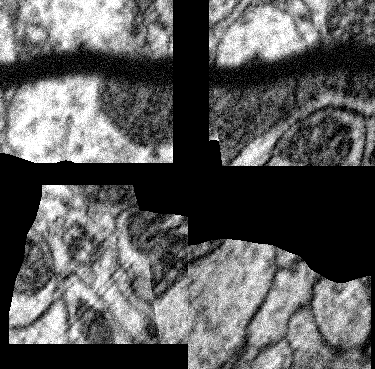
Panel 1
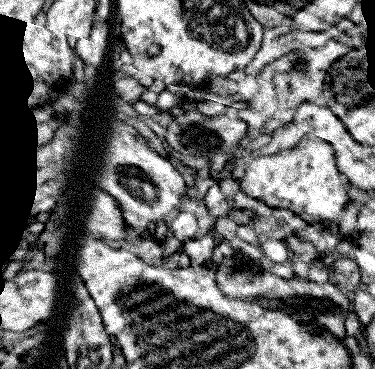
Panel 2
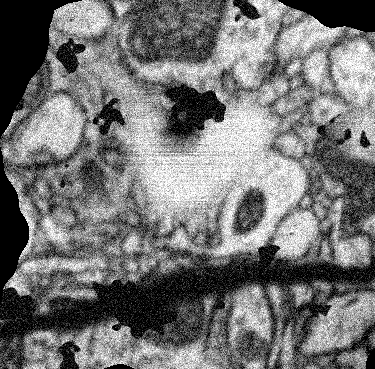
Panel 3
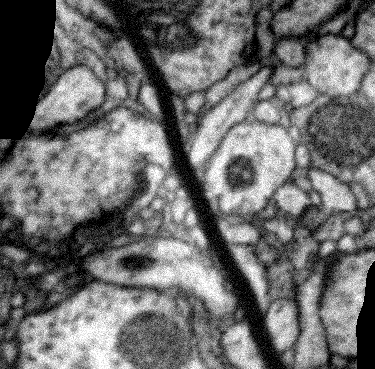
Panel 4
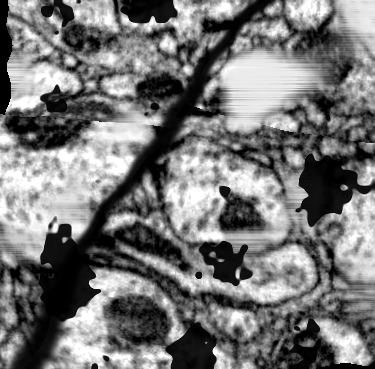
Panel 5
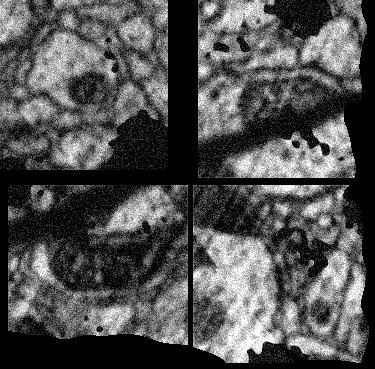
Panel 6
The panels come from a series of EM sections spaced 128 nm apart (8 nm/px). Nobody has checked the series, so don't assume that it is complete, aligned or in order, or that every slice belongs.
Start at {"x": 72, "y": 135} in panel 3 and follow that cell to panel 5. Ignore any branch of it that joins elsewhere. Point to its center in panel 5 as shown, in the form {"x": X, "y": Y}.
{"x": 45, "y": 83}

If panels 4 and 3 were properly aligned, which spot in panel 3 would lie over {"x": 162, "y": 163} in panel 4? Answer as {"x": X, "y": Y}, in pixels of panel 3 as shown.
{"x": 194, "y": 216}

